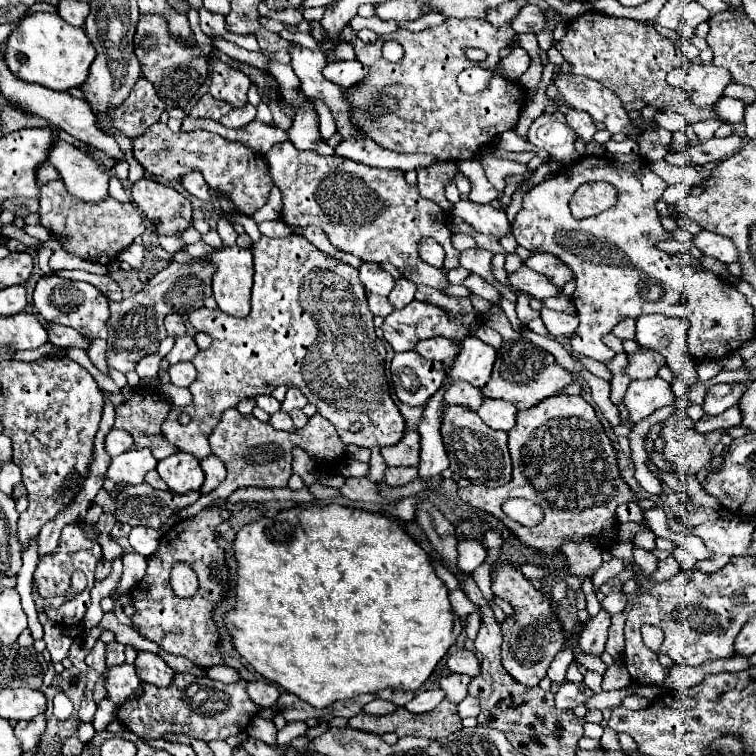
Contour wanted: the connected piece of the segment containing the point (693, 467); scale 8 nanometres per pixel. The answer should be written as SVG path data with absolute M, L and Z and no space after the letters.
M669 417L661 429L665 441L665 461L677 465L677 473L699 473L711 461L711 451L719 443L723 431L701 435L687 427L679 417Z

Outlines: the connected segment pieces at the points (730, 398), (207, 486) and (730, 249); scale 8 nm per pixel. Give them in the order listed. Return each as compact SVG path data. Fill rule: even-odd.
M717 383L709 387L705 401L703 401L703 411L707 415L719 415L725 409L733 407L739 403L743 391L747 391L745 383Z
M207 455L201 461L201 467L205 471L205 483L201 487L201 493L207 495L225 479L225 463L221 459L217 459L217 455Z
M701 231L701 233L695 235L693 243L703 255L715 257L723 263L737 263L739 261L737 247L733 245L731 239L727 239L723 235L717 235L717 233L711 233L711 231Z

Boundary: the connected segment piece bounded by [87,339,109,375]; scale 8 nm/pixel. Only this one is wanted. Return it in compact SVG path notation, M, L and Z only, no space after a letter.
M101 339L93 341L91 347L87 349L87 353L89 353L91 363L93 363L97 369L101 369L103 375L109 375L109 365L105 363L105 341L101 341Z

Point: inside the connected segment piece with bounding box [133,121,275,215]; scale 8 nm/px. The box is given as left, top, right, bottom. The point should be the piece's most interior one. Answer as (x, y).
(234, 171)

